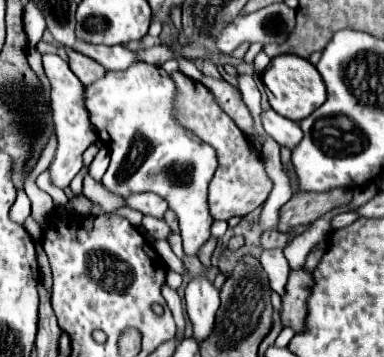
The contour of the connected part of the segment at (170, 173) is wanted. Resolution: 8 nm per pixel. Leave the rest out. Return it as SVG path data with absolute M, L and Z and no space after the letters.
M134 63L126 71L108 71L102 79L96 83L84 87L84 105L90 113L90 121L98 131L100 141L110 151L110 167L106 175L102 177L102 185L118 193L122 197L128 197L132 193L146 193L152 191L160 195L172 211L176 211L180 221L180 235L184 239L184 253L186 257L198 257L200 247L210 239L210 225L214 223L210 211L208 211L208 183L216 171L216 151L204 143L202 139L194 137L194 133L188 133L178 119L174 111L174 99L176 99L176 85L162 67L148 65L148 63Z

